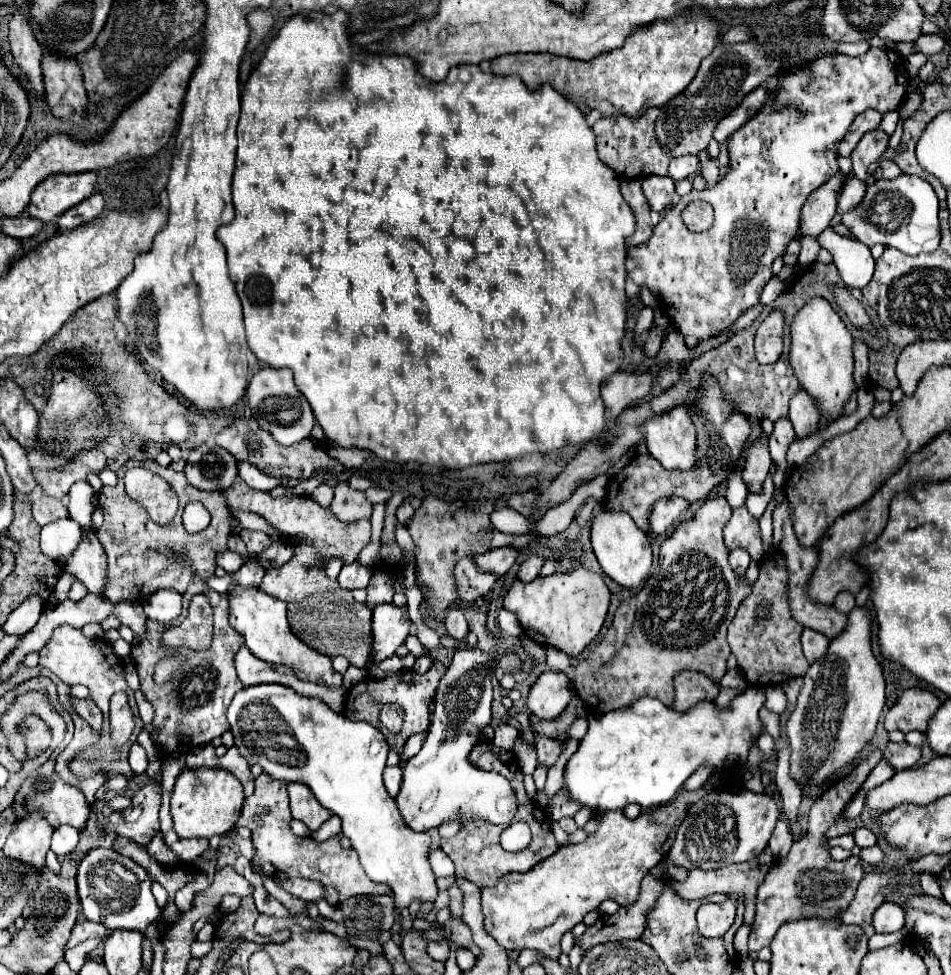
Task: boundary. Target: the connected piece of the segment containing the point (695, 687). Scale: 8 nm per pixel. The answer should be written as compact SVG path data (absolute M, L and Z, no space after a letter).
M683 670L675 674L673 686L675 686L673 708L677 712L689 710L699 700L715 700L715 696L719 694L719 682L695 670Z

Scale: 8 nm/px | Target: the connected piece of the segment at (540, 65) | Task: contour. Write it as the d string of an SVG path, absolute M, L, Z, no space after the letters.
M707 14L675 16L669 20L655 20L653 26L649 26L649 30L637 30L637 34L633 34L633 38L629 38L623 48L599 54L591 62L559 58L555 54L517 54L517 56L509 56L509 60L501 60L501 64L497 64L497 74L501 72L509 72L509 76L515 74L533 92L543 84L551 84L561 96L581 98L589 108L599 110L601 116L605 118L617 118L617 116L639 118L649 108L667 104L671 98L681 94L691 84L701 60L709 56L713 48L721 42L719 34L721 34L719 22Z

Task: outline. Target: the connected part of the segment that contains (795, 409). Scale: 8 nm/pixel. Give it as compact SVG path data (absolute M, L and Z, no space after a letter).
M803 388L791 398L791 410L789 410L789 418L793 422L795 434L797 438L805 438L809 434L813 434L819 426L819 418L821 418L821 410L817 400L813 400L813 396L809 396Z

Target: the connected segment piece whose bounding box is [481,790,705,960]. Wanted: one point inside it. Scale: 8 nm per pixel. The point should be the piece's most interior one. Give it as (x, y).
(533, 910)

